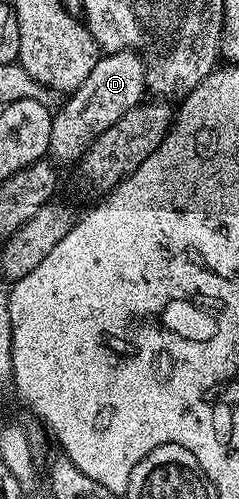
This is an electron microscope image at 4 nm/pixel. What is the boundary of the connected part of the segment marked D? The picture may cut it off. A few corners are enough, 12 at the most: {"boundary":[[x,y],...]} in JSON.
{"boundary":[[141,54],[98,56],[53,113],[49,153],[80,162],[146,93]]}

